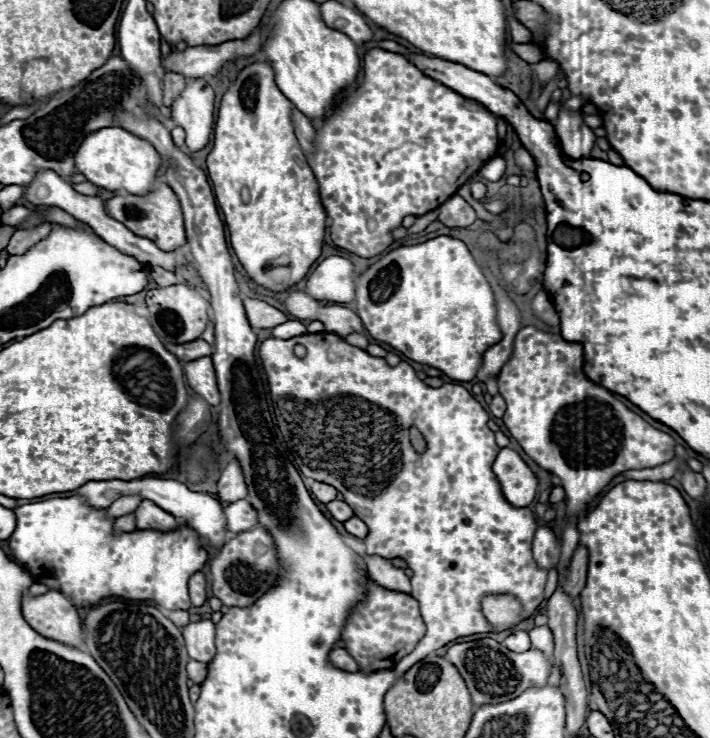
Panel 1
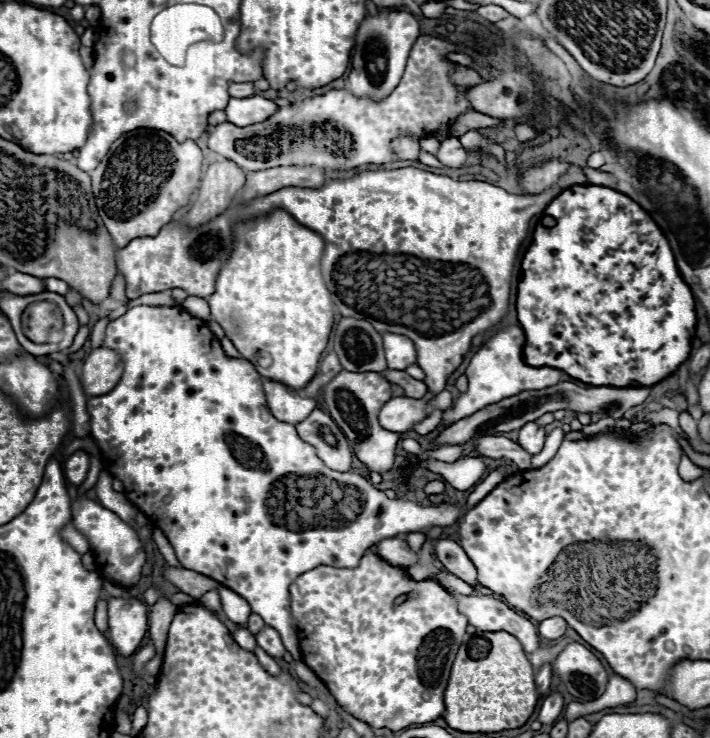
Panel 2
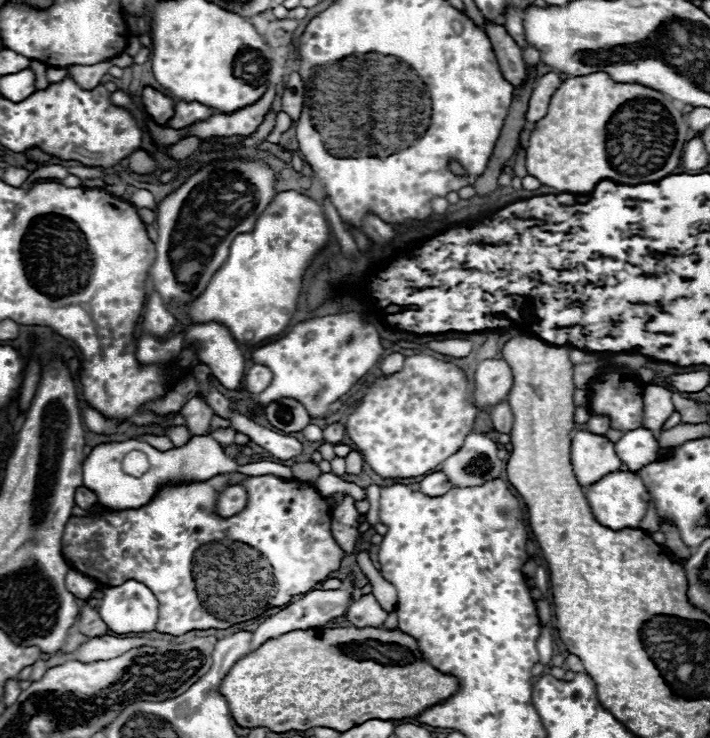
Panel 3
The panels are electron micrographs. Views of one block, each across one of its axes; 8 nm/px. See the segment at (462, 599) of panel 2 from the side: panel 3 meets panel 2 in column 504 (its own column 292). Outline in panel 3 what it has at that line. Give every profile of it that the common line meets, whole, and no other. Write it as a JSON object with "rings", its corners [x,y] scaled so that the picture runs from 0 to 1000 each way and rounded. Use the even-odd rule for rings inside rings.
{"rings":[[[476,797],[476,799],[437,799],[428,808],[423,808],[420,813],[414,813],[408,821],[403,821],[400,827],[394,827],[392,832],[375,837],[355,859],[355,870],[352,870],[352,883],[363,881],[375,867],[380,864],[392,864],[397,859],[406,859],[411,854],[434,854],[434,851],[451,851],[459,843],[485,835],[490,821],[496,818],[496,802],[493,797]]]}

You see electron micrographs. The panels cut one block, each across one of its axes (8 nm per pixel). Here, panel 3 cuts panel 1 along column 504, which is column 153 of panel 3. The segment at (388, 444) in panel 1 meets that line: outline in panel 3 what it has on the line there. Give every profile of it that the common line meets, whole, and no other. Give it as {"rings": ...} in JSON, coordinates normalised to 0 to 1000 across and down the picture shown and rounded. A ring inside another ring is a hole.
{"rings":[[[310,642],[301,645],[296,653],[270,653],[270,656],[254,656],[254,659],[231,659],[211,683],[200,686],[200,688],[189,688],[189,691],[146,691],[141,699],[130,699],[130,702],[107,702],[101,699],[99,707],[93,710],[90,726],[87,726],[87,753],[101,764],[104,772],[110,772],[113,778],[121,778],[132,786],[141,786],[141,791],[149,794],[169,794],[172,789],[189,783],[192,789],[200,789],[206,794],[211,794],[211,799],[217,799],[217,808],[223,810],[225,818],[225,835],[223,835],[223,846],[220,854],[231,856],[231,859],[242,859],[242,862],[254,862],[262,859],[268,854],[293,854],[293,851],[321,851],[324,846],[338,846],[346,840],[355,840],[366,832],[372,832],[377,824],[389,824],[389,821],[403,821],[408,818],[417,808],[425,808],[431,802],[437,802],[442,794],[454,791],[470,772],[479,770],[482,756],[485,756],[485,745],[473,737],[473,732],[468,729],[465,721],[465,707],[468,707],[468,686],[459,680],[459,675],[434,653],[423,653],[423,650],[400,650],[392,645],[355,645],[338,653],[338,659],[346,661],[346,667],[352,667],[352,678],[344,686],[341,694],[324,699],[324,702],[307,702],[301,696],[301,683],[307,669],[321,659],[318,656],[321,642]]]}

